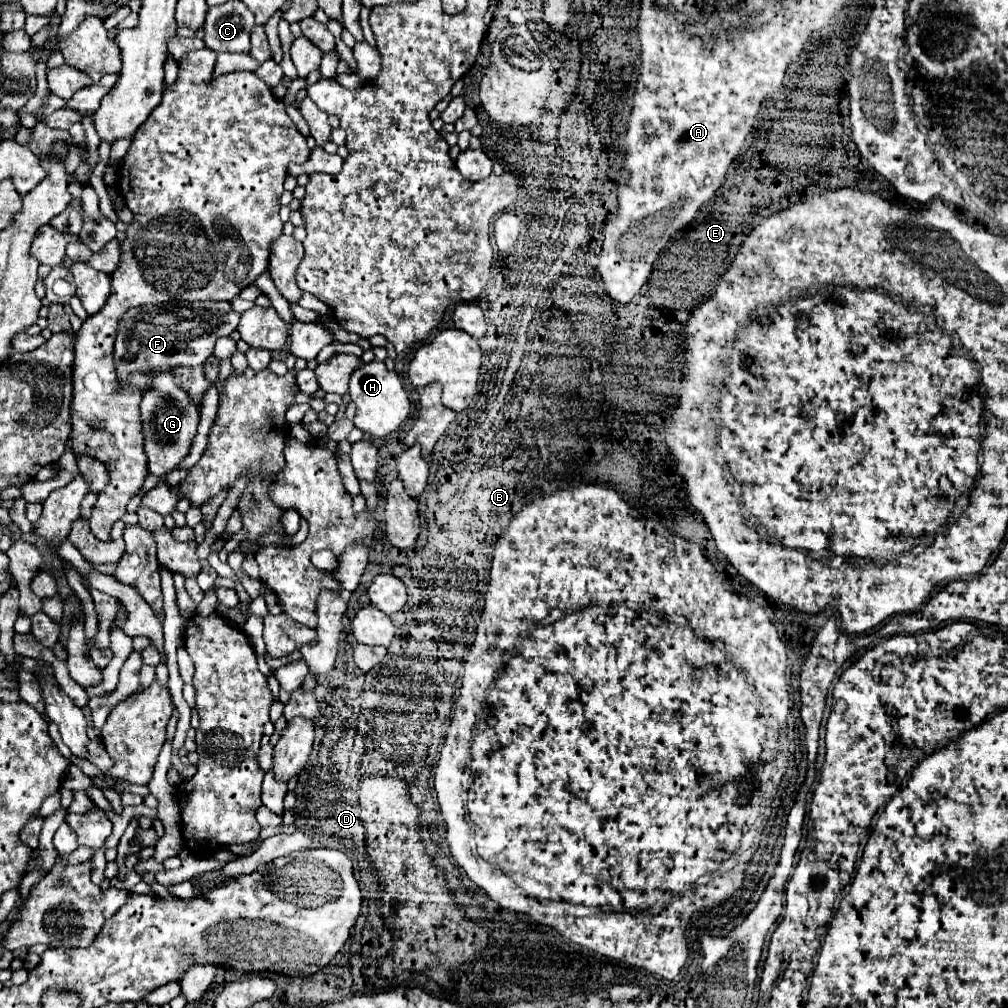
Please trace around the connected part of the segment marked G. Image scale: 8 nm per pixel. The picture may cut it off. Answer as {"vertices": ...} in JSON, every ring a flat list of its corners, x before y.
{"vertices":[[167,368,155,372,151,388,143,392,139,412,145,434,145,454,149,460,149,472,155,476,163,476,171,472,189,454,193,436,197,434,199,426,199,408,195,400,177,384,173,368]]}

